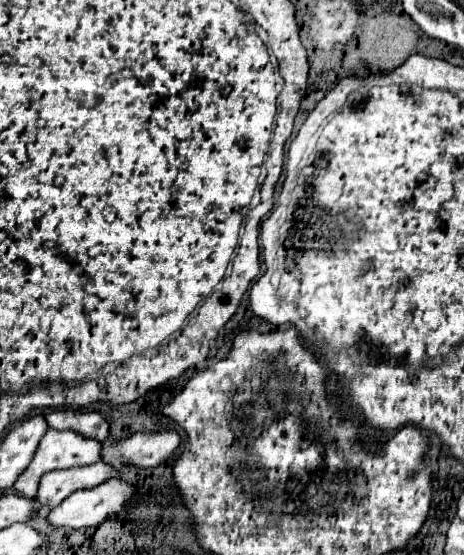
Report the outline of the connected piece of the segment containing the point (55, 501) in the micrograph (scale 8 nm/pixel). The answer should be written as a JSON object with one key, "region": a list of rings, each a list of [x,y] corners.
{"region":[[[91,464],[83,468],[67,468],[67,470],[55,470],[41,478],[37,500],[43,506],[59,506],[69,494],[83,490],[83,488],[95,488],[97,484],[105,482],[107,478],[121,476],[121,472],[115,472],[111,464]]]}

